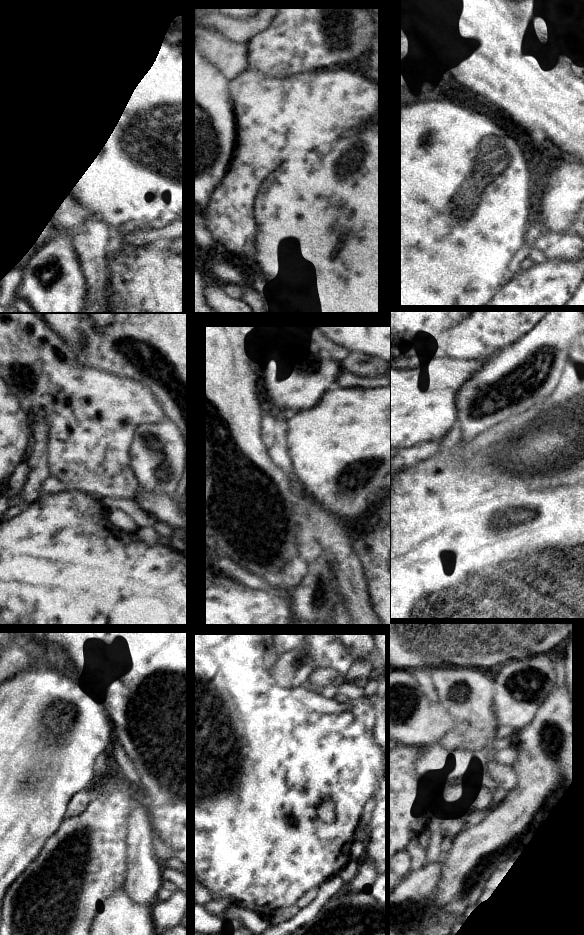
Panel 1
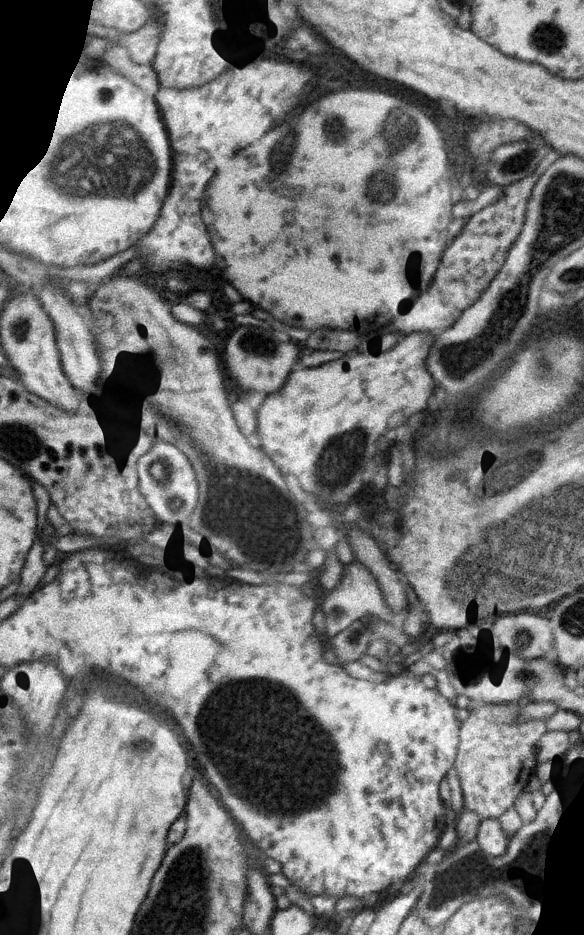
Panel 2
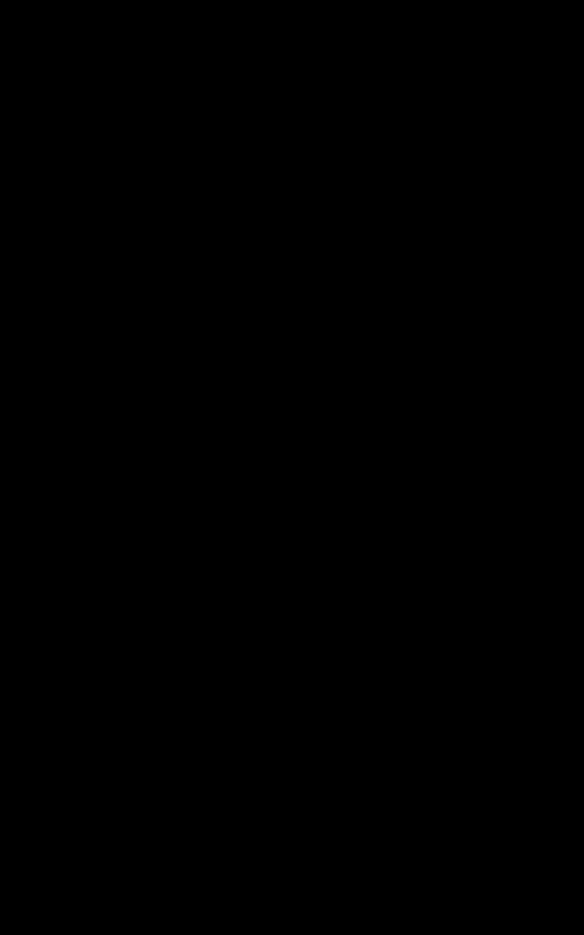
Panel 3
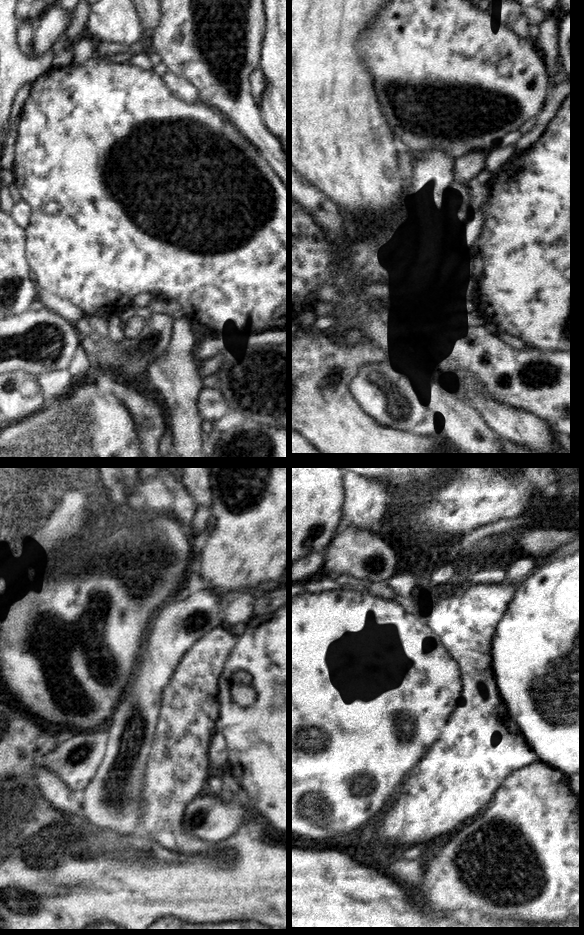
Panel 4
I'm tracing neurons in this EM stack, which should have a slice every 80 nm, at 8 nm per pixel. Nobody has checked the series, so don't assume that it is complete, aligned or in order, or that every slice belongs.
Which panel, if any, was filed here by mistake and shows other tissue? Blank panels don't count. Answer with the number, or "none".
none

